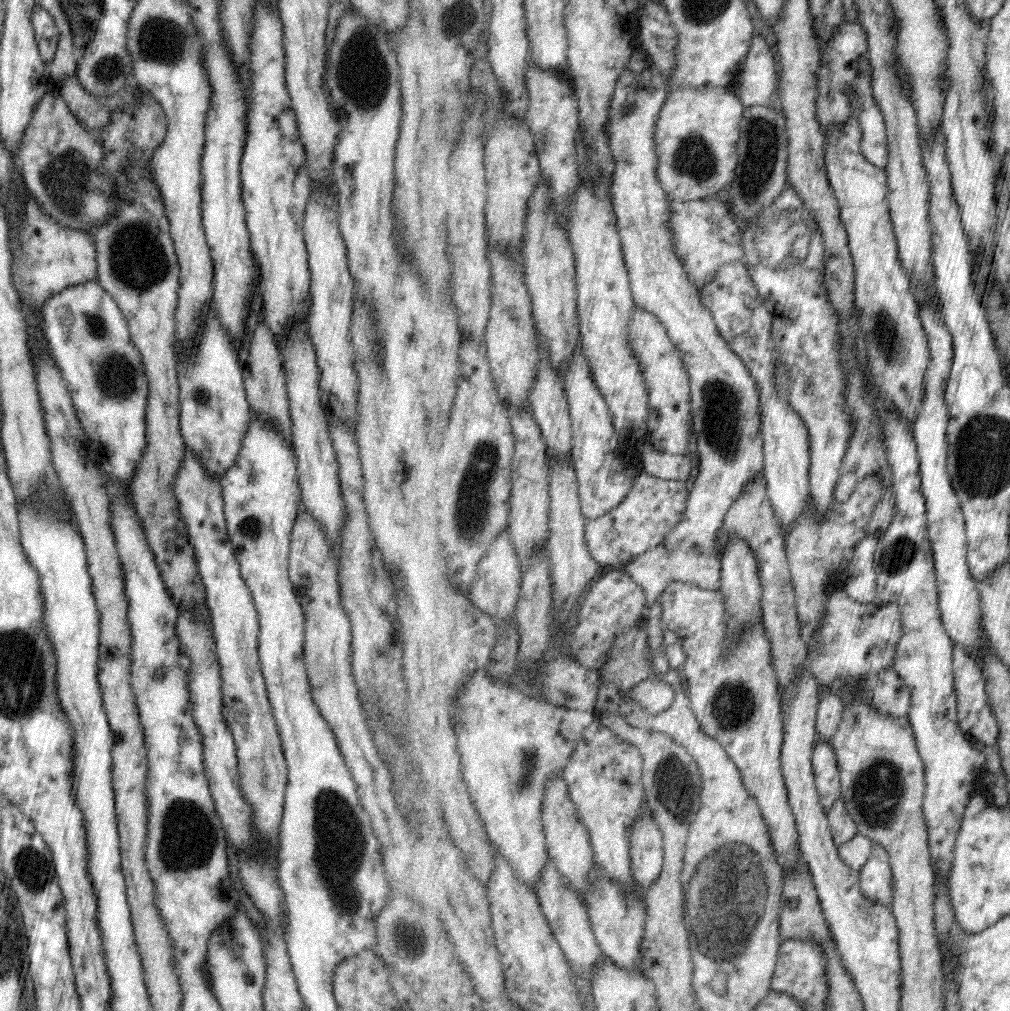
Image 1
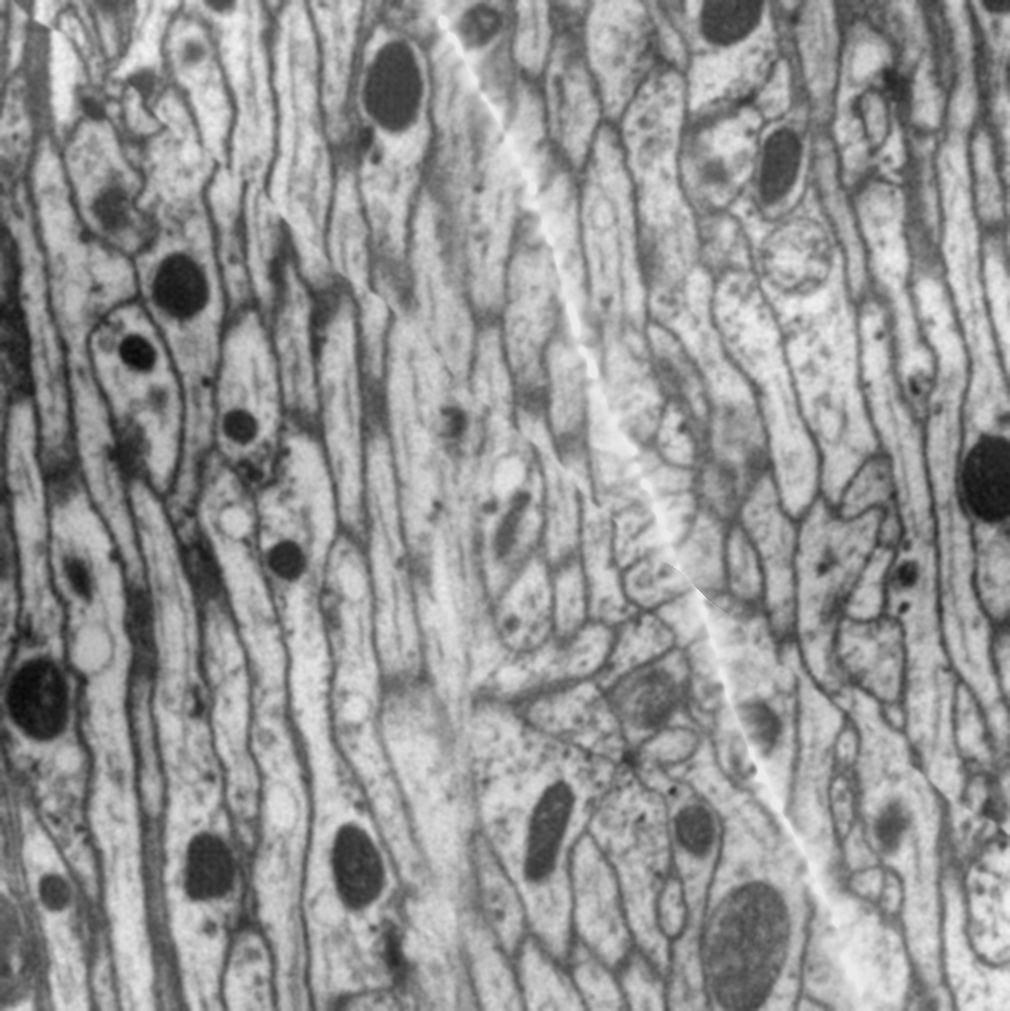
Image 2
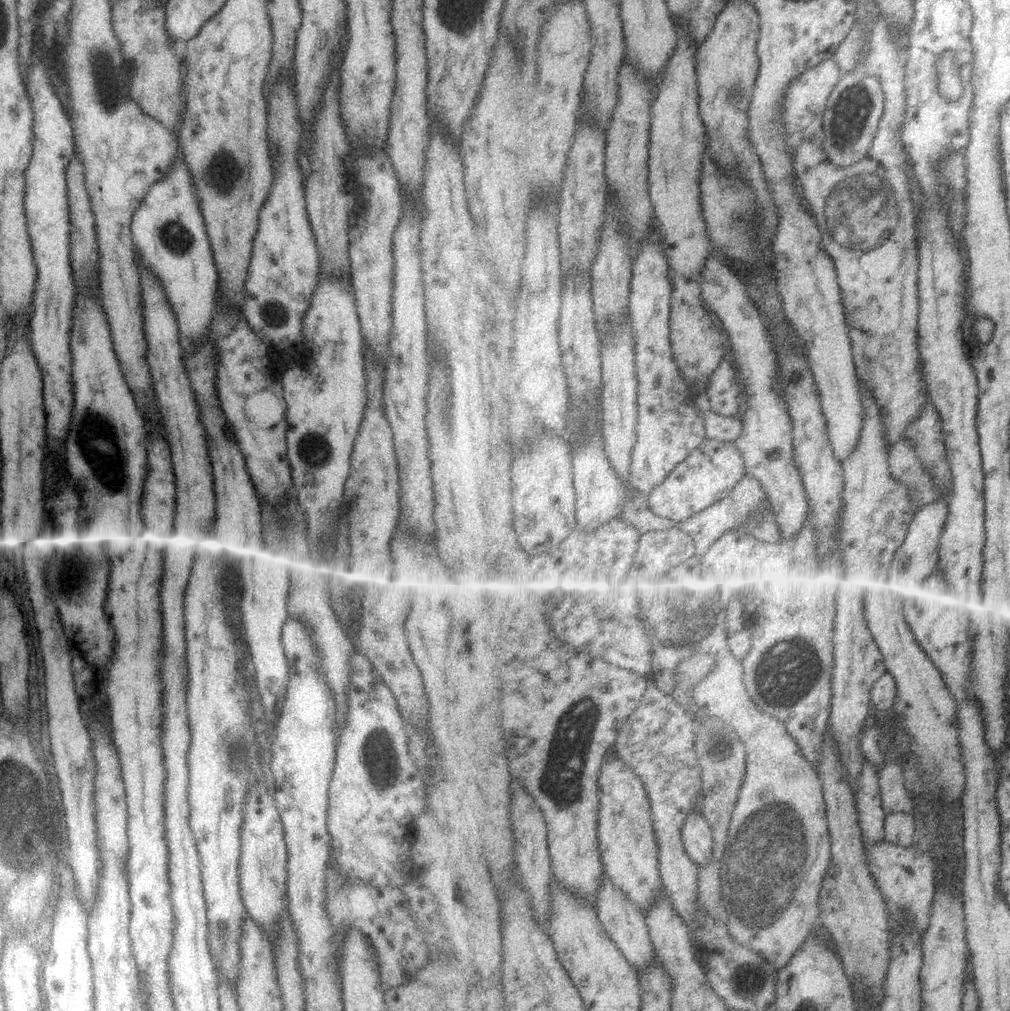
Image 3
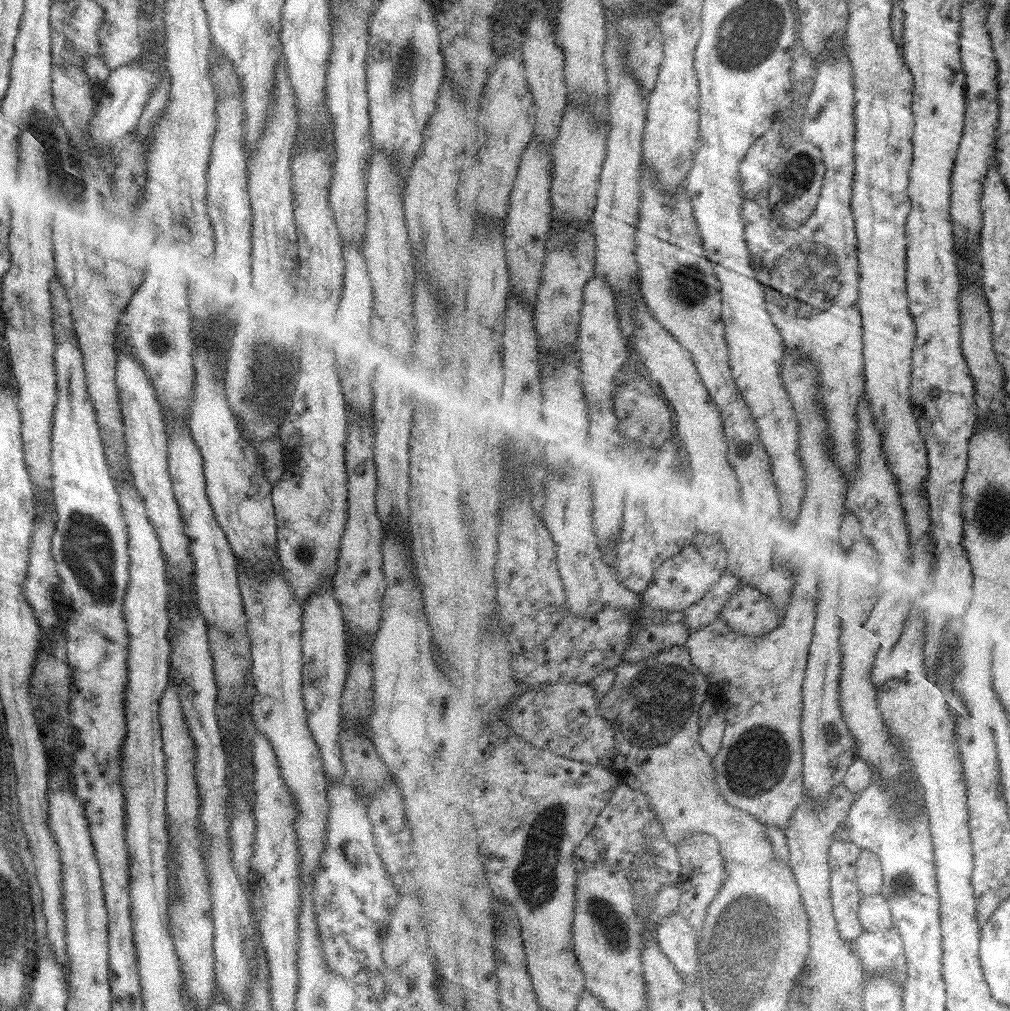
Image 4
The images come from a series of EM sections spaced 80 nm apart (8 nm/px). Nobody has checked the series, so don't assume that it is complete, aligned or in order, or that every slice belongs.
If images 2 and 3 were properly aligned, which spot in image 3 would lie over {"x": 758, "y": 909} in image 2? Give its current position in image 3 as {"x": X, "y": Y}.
{"x": 782, "y": 831}

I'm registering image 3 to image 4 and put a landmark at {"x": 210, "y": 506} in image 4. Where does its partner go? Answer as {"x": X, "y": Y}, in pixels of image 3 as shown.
{"x": 223, "y": 401}

